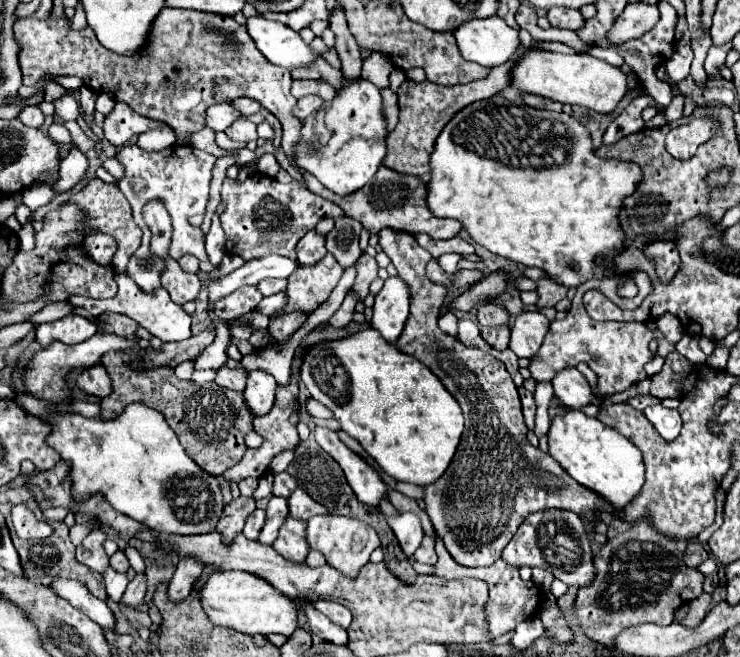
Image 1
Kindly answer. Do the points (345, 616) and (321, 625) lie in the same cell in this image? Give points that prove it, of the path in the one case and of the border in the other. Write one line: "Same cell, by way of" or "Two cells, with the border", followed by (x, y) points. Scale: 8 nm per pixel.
Two cells, with the border (313, 603), (313, 606), (321, 614), (327, 616), (335, 624), (339, 624), (339, 626), (347, 629)

